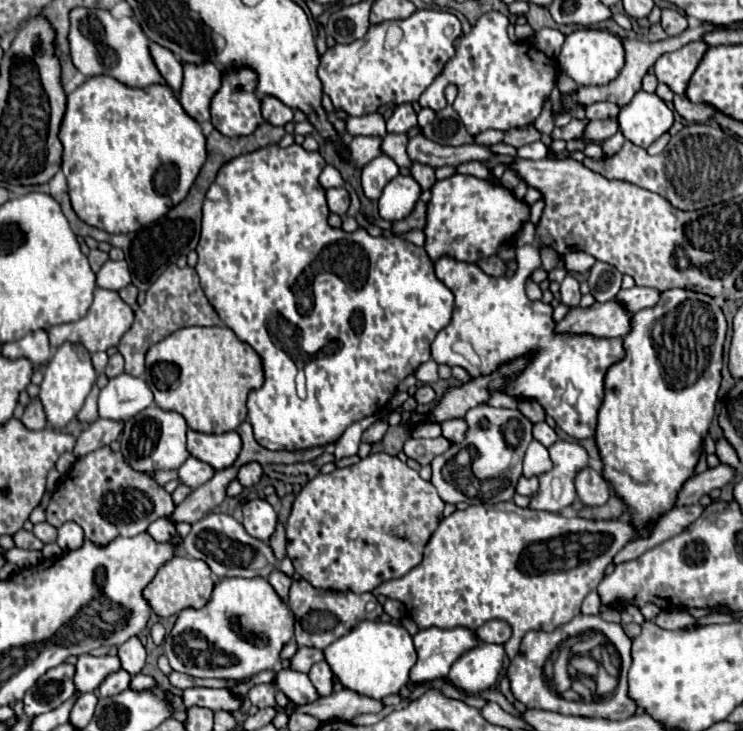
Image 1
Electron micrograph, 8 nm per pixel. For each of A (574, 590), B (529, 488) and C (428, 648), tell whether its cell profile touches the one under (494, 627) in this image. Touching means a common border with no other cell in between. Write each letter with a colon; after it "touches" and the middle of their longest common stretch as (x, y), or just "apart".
A: touches (498, 619)
B: apart
C: touches (476, 637)

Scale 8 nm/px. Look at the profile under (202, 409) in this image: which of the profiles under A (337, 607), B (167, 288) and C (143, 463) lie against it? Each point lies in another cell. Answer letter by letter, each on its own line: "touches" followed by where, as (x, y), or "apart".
A: apart
B: touches (169, 334)
C: touches (173, 411)

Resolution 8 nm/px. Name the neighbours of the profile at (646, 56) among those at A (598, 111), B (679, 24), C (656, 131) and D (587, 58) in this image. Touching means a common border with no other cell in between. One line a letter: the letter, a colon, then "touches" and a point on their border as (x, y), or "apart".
A: touches (605, 101)
B: touches (682, 31)
C: touches (631, 98)
D: touches (619, 72)

